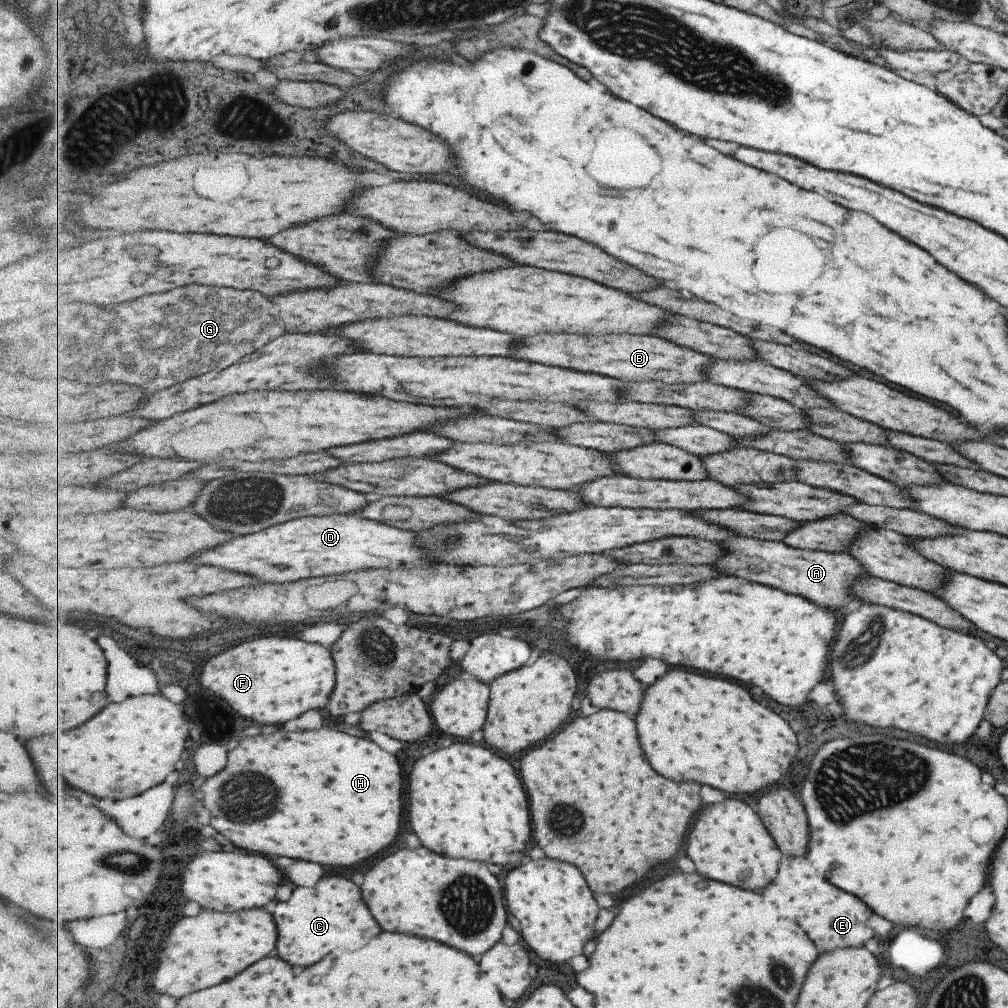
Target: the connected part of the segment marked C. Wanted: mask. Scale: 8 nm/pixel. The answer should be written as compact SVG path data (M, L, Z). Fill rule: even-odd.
M339 874L325 876L315 888L297 888L293 892L293 898L289 898L287 902L278 901L273 914L279 928L279 946L277 946L279 956L283 960L291 962L293 966L299 964L303 968L323 960L339 944L355 946L363 940L373 940L381 932L381 926L377 924L377 920L373 918L373 914L369 912L365 900L363 900L361 888L353 880L349 880L345 876L339 876Z

